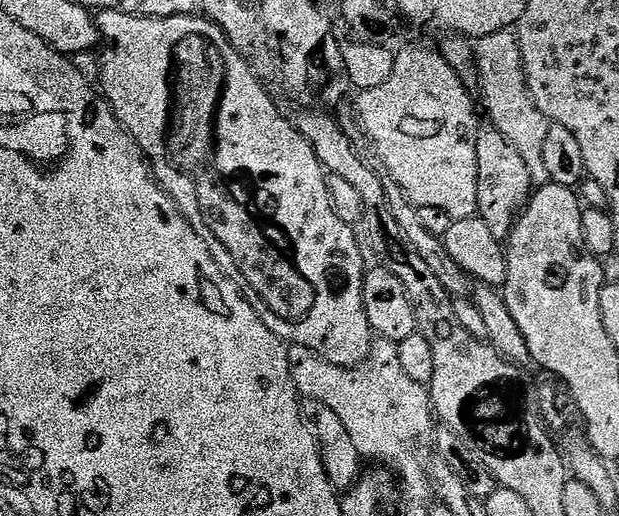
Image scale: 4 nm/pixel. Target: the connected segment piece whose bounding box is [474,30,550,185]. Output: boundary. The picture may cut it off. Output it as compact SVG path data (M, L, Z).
M513 31L495 32L479 37L475 43L478 81L482 84L484 104L491 125L498 129L518 154L526 161L537 185L550 182L542 162L543 143L548 129L547 117L541 114L532 100L521 62L520 43Z

